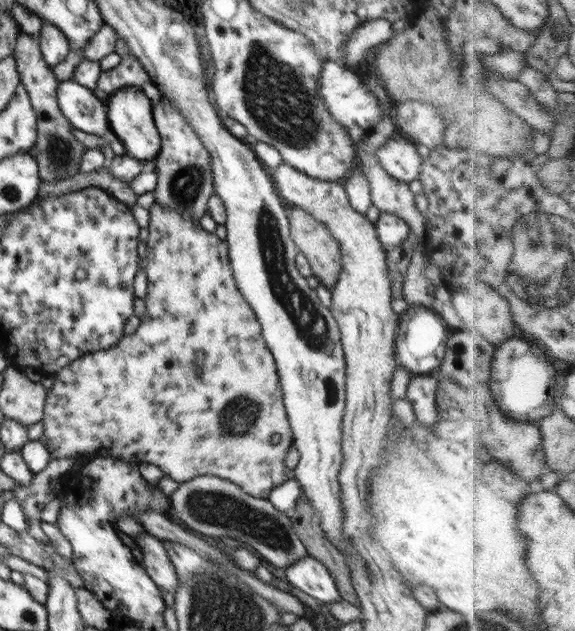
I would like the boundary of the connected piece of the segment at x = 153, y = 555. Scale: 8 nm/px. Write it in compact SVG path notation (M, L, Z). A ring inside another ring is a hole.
M142 533L132 539L138 543L138 548L144 555L144 561L141 563L152 581L159 588L164 588L164 591L174 595L179 579L162 541L148 533Z

